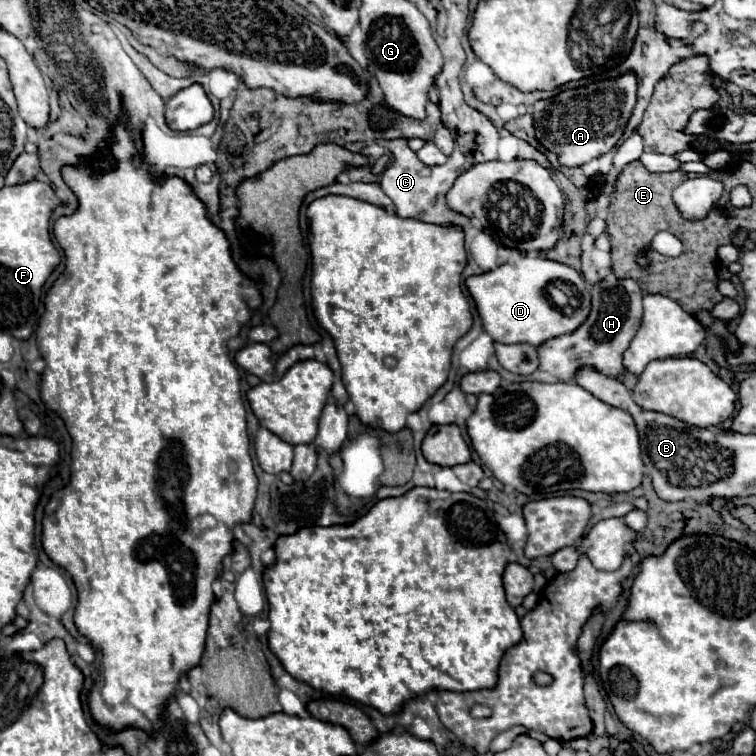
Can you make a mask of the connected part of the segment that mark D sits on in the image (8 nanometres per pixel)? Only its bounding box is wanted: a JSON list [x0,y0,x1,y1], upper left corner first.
[466,255,590,347]

